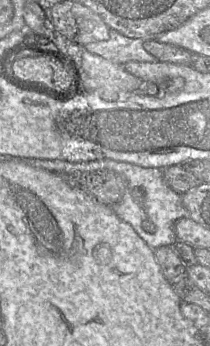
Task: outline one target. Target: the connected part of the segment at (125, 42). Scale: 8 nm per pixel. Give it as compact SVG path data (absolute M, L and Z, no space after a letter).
M109 28L109 34L108 40L88 43L84 45L85 49L90 53L120 65L129 61L158 61L144 49L144 40L126 37L113 28Z

